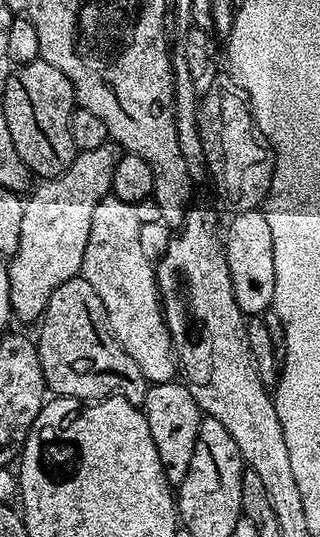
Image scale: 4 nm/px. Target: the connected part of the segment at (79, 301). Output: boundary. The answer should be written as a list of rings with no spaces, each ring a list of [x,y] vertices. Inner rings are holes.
[[[78,275],[62,282],[46,306],[39,321],[40,336],[35,337],[36,349],[42,362],[42,374],[49,393],[69,396],[81,402],[104,400],[107,396],[120,396],[126,402],[143,405],[150,387],[138,370],[138,362],[122,350],[120,343],[108,329],[106,306],[94,291],[94,286]]]

